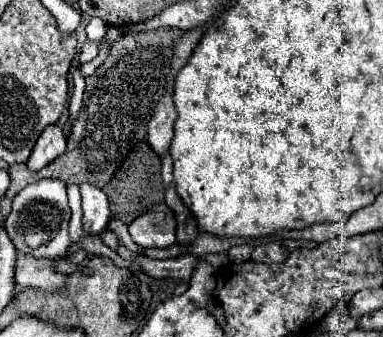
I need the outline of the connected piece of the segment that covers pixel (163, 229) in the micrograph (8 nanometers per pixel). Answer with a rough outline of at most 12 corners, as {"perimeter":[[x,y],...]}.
{"perimeter":[[166,204],[136,218],[128,232],[144,248],[176,242],[176,218]]}

